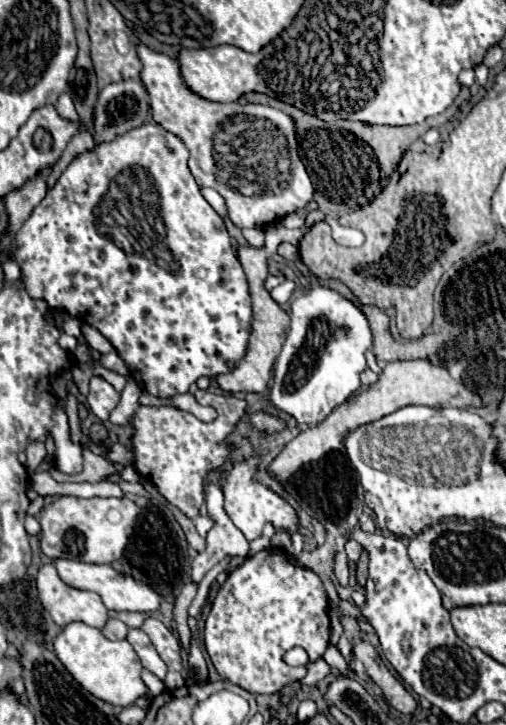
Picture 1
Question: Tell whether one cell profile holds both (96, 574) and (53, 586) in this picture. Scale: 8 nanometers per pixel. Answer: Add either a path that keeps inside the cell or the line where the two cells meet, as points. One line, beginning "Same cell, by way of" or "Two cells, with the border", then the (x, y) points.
Two cells, with the border (53, 561), (59, 577), (67, 585), (97, 593), (108, 610)

